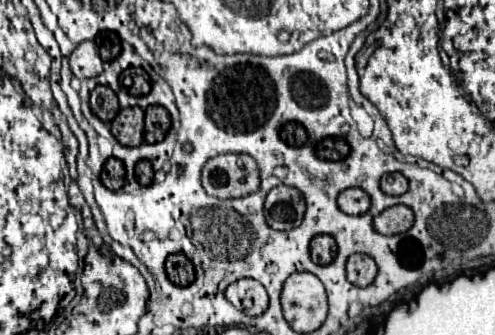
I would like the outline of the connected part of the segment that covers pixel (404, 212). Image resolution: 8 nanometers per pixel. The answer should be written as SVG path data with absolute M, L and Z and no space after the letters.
M398 204L398 206L392 206L388 210L384 210L376 220L374 220L374 228L380 232L380 234L402 234L406 230L410 230L414 224L414 212L412 208L404 206L404 204Z

